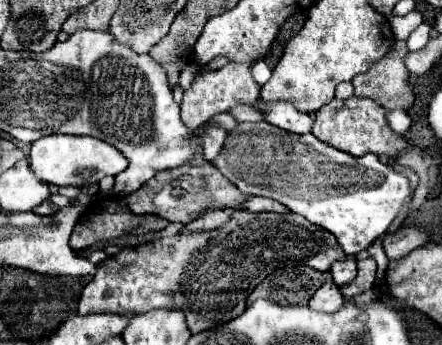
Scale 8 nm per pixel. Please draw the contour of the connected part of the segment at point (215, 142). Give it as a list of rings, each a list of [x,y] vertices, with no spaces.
[[[207,126],[203,134],[203,156],[213,162],[219,156],[219,150],[223,148],[227,132],[219,126]]]

